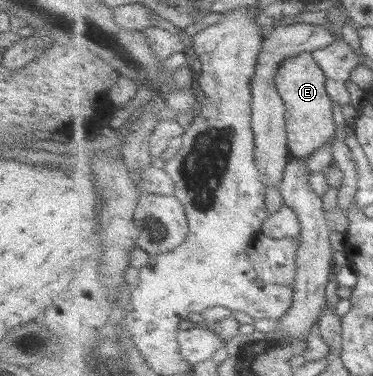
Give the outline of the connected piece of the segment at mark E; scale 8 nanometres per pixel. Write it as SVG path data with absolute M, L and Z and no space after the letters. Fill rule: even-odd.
M303 52L282 63L275 81L287 105L287 129L292 157L300 157L306 161L319 148L332 143L338 130L334 120L334 100L330 97L328 88L328 76L313 52Z

